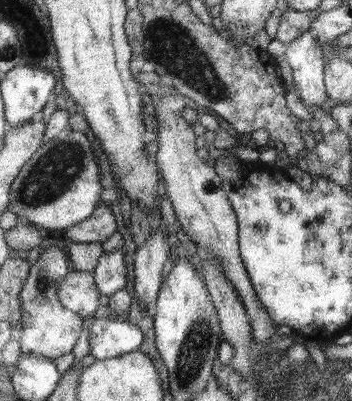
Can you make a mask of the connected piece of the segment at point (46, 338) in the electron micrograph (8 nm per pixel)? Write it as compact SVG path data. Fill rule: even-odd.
M44 243L40 247L40 257L28 272L20 298L20 331L17 336L20 349L24 353L35 353L47 359L57 359L73 351L79 333L81 333L80 315L73 310L65 309L57 298L57 285L65 281L65 277L73 271L74 263L69 260L66 249L61 246L49 246Z

